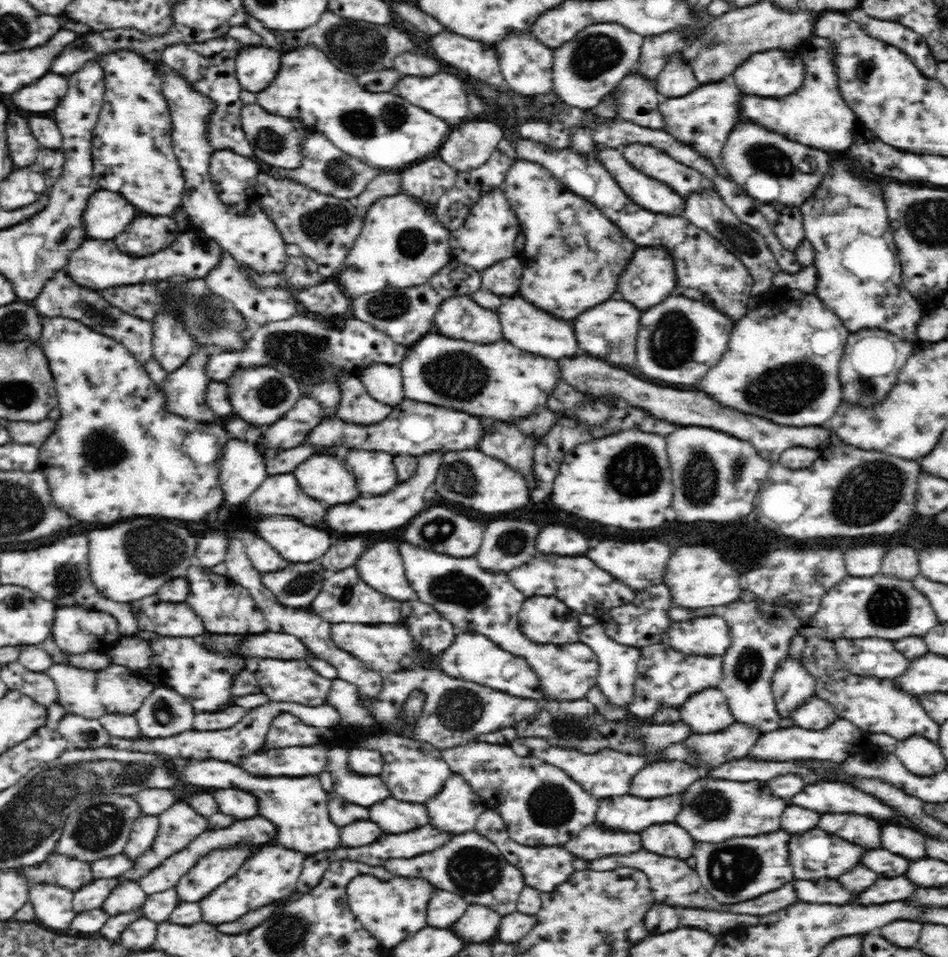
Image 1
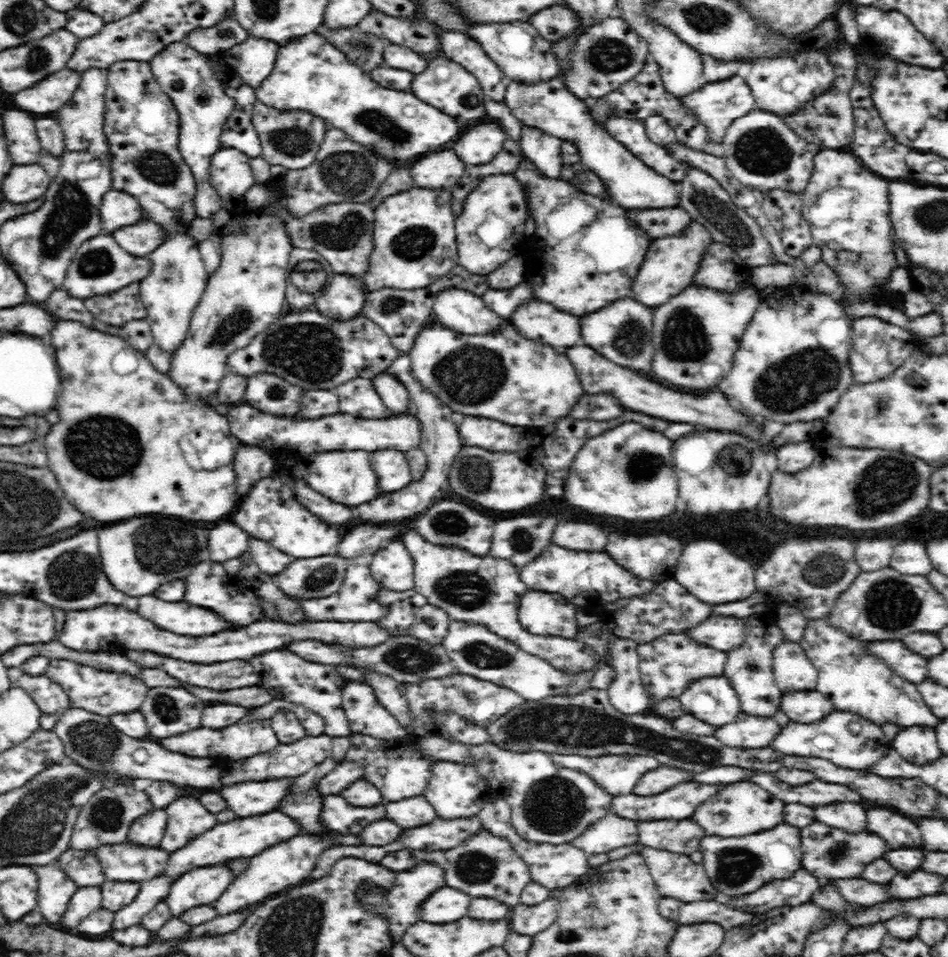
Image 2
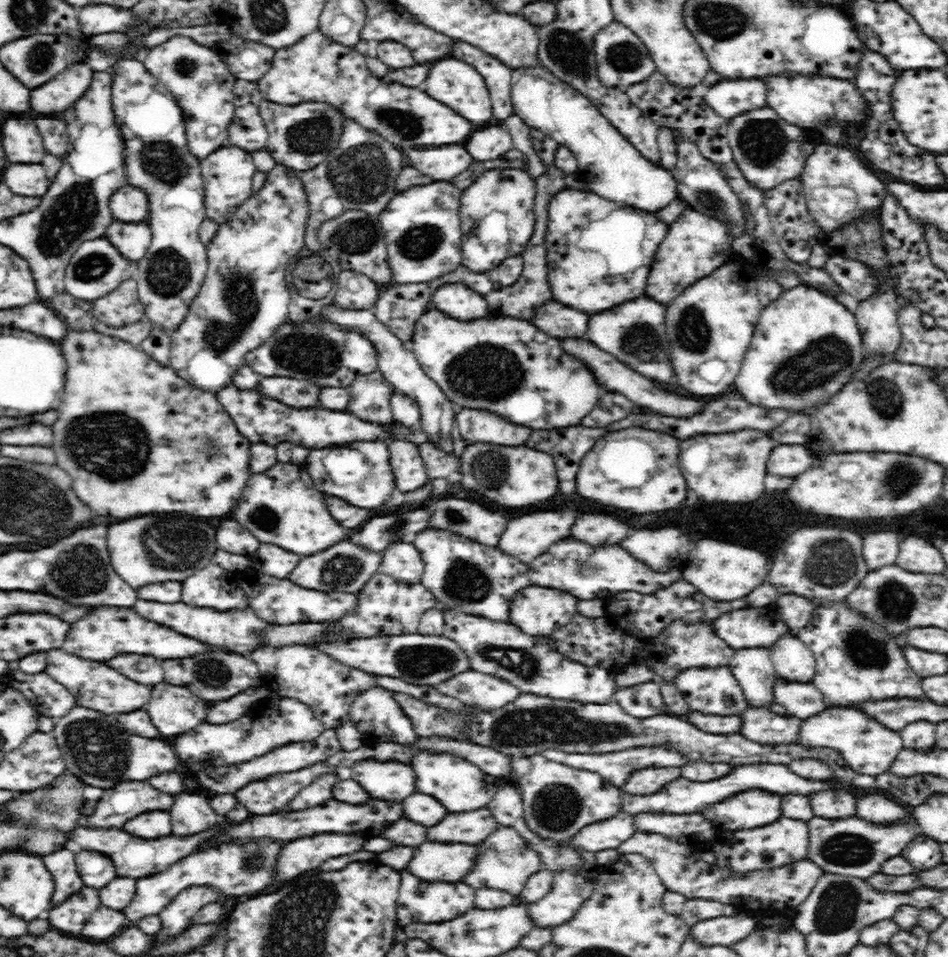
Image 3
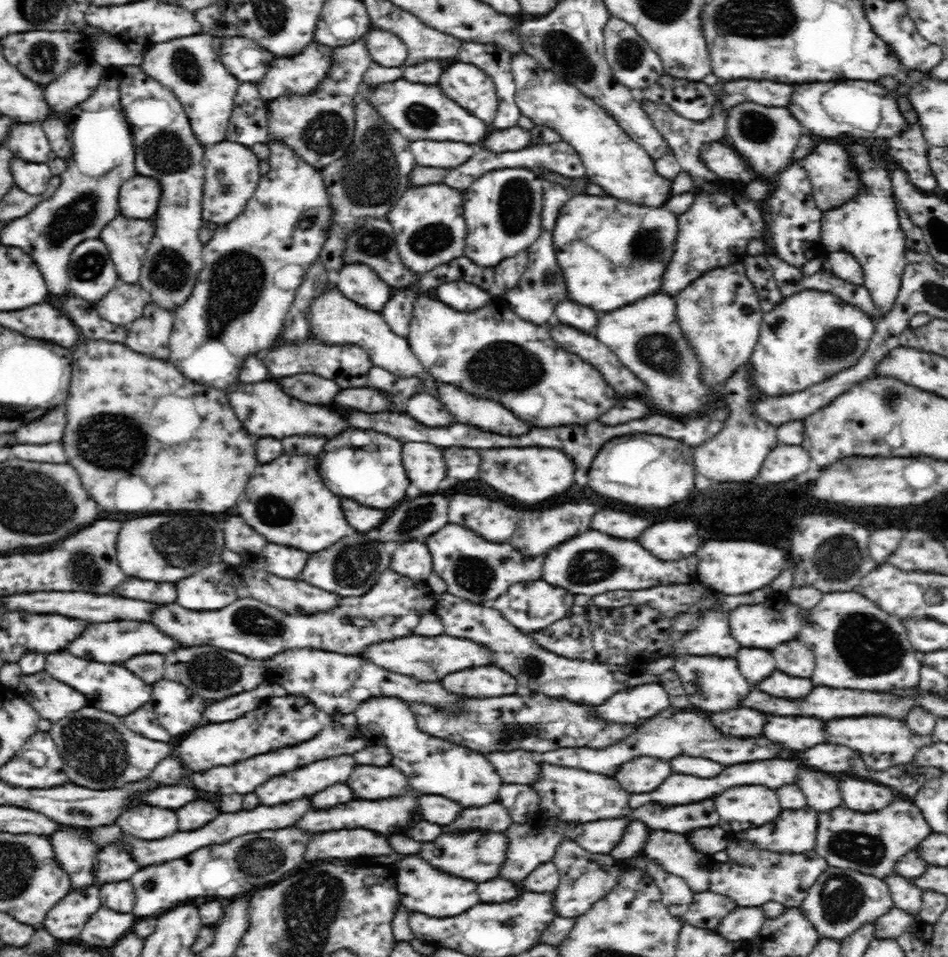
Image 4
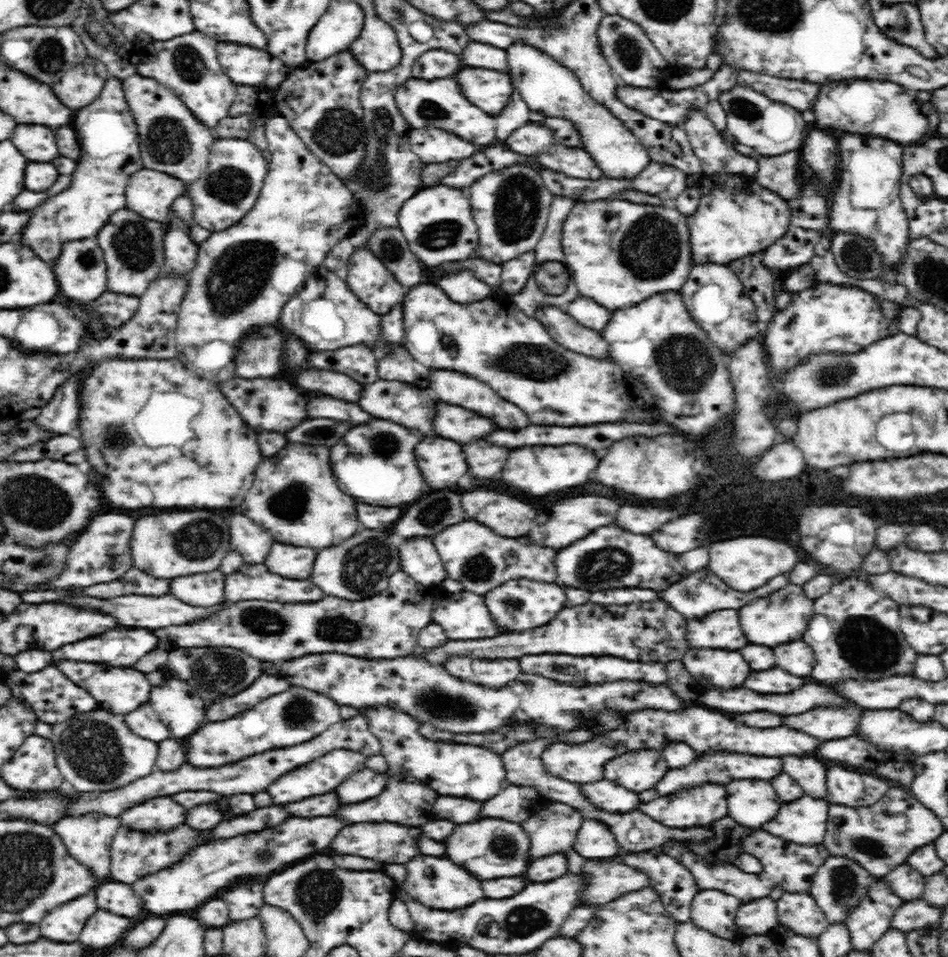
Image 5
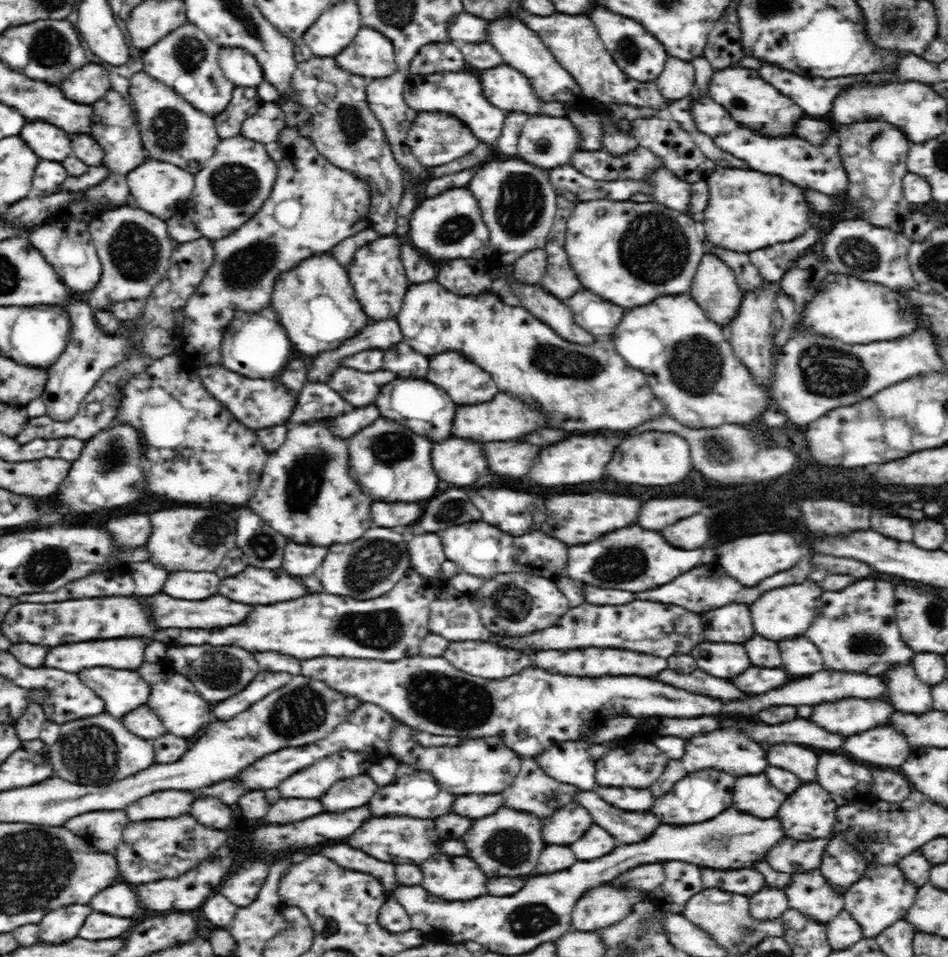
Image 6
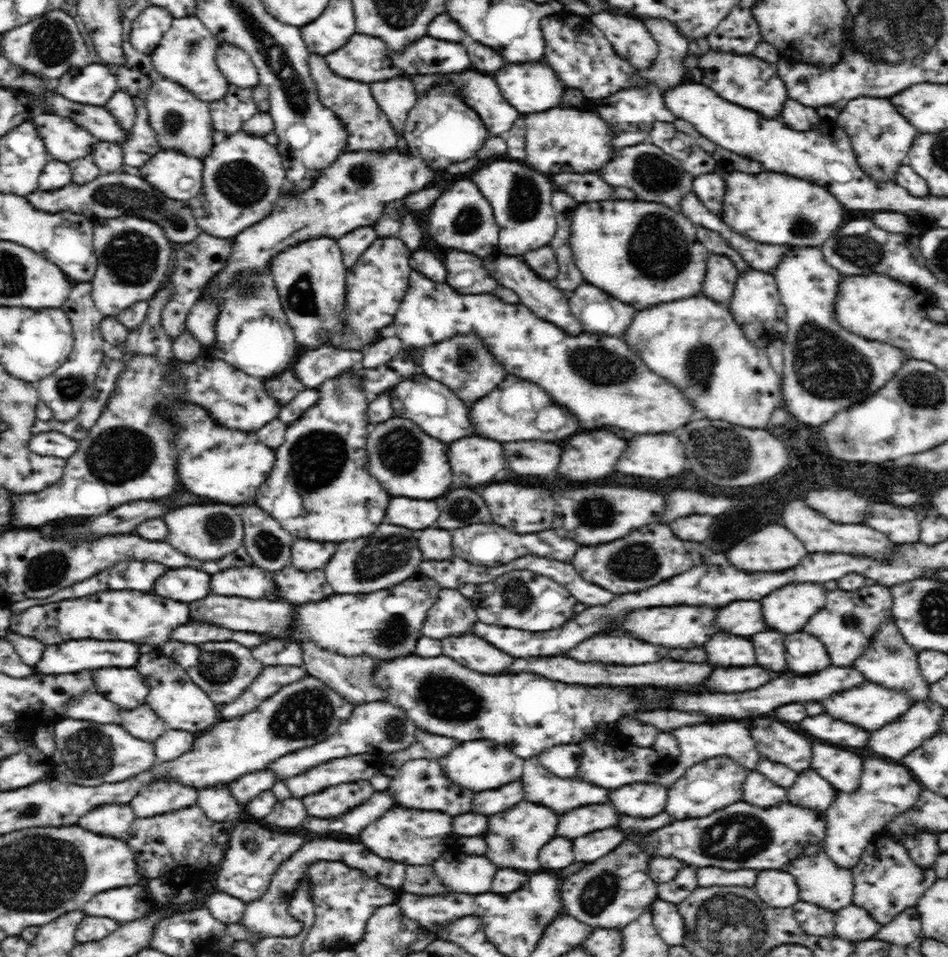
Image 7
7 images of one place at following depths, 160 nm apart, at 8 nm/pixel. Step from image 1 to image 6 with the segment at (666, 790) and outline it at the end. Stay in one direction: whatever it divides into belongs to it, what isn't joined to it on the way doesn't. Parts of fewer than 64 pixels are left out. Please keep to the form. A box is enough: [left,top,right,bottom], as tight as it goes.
[596,744,668,788]

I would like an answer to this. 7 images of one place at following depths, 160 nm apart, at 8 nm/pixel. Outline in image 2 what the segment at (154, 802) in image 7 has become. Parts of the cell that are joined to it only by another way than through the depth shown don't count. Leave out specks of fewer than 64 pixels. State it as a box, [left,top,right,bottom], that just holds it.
[127,810,166,847]

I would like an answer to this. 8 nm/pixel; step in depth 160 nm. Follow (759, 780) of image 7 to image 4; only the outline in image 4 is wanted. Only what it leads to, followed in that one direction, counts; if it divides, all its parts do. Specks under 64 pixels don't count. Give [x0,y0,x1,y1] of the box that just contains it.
[714,786,782,830]

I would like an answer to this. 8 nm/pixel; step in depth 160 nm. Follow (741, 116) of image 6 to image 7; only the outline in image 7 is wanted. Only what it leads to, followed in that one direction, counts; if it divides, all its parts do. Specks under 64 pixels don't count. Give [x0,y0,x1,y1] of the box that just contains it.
[683,50,788,120]

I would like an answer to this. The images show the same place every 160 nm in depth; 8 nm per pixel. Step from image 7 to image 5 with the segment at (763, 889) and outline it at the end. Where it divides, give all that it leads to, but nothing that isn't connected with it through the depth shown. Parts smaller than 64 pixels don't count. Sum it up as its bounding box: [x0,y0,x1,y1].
[734,898,777,936]

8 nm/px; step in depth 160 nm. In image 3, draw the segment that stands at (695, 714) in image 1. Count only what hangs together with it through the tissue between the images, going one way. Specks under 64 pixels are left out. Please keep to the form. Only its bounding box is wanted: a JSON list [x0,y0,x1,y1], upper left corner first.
[676,666,748,716]

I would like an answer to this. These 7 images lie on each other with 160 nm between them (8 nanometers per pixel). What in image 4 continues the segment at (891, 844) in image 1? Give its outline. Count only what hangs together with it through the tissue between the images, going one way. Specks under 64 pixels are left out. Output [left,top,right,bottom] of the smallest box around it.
[840,778,894,814]

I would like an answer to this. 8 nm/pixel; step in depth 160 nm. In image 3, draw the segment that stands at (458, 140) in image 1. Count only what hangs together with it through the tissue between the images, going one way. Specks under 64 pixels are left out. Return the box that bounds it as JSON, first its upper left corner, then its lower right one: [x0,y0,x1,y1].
[466,126,513,162]

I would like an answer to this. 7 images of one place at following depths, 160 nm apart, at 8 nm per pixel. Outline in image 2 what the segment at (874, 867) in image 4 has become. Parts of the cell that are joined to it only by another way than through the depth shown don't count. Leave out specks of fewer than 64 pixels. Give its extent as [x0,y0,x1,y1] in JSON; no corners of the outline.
[800,821,888,880]

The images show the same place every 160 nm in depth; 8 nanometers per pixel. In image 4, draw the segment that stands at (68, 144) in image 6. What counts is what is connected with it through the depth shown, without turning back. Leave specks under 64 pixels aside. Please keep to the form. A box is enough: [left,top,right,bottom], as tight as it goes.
[6,124,51,162]

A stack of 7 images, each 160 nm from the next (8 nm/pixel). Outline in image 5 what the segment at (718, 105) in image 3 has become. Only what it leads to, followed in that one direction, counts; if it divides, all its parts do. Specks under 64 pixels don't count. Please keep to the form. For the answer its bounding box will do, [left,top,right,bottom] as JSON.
[736,70,820,115]

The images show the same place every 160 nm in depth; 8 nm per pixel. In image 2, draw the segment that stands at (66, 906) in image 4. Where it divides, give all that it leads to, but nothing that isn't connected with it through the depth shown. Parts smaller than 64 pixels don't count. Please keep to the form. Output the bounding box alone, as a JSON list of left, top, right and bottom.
[61,887,101,926]

